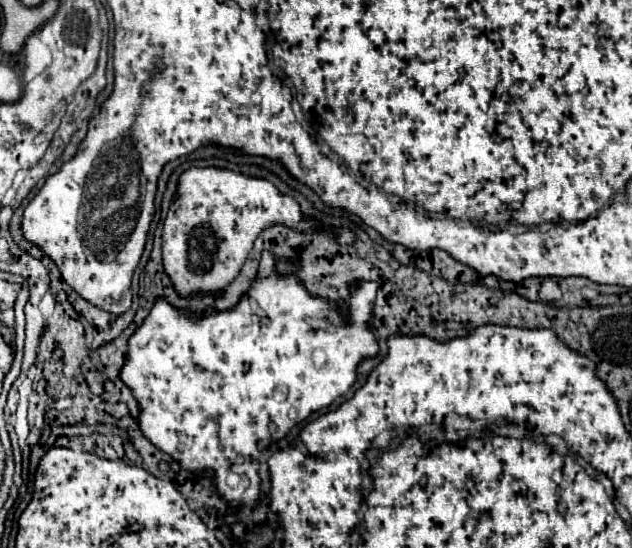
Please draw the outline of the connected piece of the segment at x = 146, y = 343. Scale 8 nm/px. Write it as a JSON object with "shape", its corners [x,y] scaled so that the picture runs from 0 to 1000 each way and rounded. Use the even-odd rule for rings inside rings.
{"shape":[[[419,462],[413,469],[413,502],[407,505],[407,516],[400,516],[400,524],[394,531],[394,542],[381,546],[381,553],[375,560],[369,560],[369,568],[353,568],[353,571],[334,568],[331,578],[315,582],[315,586],[302,586],[293,575],[283,575],[283,568],[277,568],[264,549],[248,546],[248,553],[242,557],[242,564],[239,564],[236,578],[229,582],[229,589],[204,619],[204,662],[198,662],[198,670],[191,673],[191,692],[210,714],[210,721],[217,724],[217,732],[223,739],[220,768],[223,768],[226,794],[245,816],[267,827],[274,838],[280,838],[299,859],[318,863],[321,856],[334,856],[343,870],[347,903],[356,914],[362,914],[366,922],[372,922],[372,925],[400,925],[410,911],[410,903],[407,903],[410,900],[410,823],[416,823],[416,812],[422,816],[426,805],[448,801],[467,772],[476,772],[479,765],[489,761],[489,754],[517,743],[530,724],[543,721],[559,703],[559,695],[565,688],[562,673],[565,673],[568,659],[574,651],[593,651],[600,644],[600,633],[597,633],[597,622],[593,622],[593,600],[584,597],[584,578],[587,578],[587,560],[590,560],[593,535],[597,535],[597,516],[571,516],[555,538],[555,549],[552,549],[555,582],[552,582],[552,589],[546,589],[546,582],[533,571],[527,553],[514,553],[514,549],[489,538],[489,531],[483,531],[483,524],[476,524],[476,516],[470,516],[470,509],[464,509],[464,502],[438,505],[435,495],[432,495],[432,465]],[[413,571],[422,575],[422,589],[410,589]]]}

